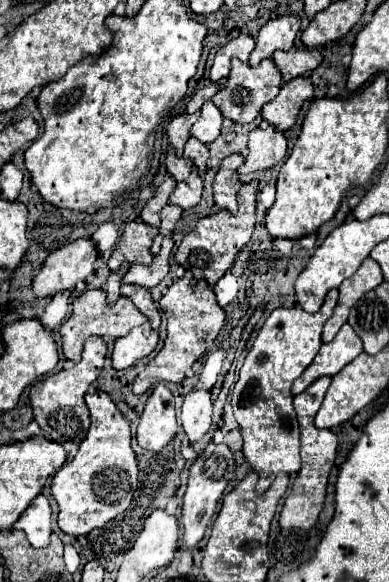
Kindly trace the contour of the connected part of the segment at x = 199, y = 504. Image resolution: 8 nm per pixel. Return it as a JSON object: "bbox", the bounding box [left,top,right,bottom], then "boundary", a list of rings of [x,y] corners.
{"bbox":[181,443,235,547],"boundary":[[[209,443],[205,447],[205,451],[191,465],[189,481],[187,481],[187,493],[183,497],[183,517],[181,517],[183,543],[187,547],[195,547],[203,539],[205,529],[207,529],[213,513],[215,513],[217,501],[223,495],[233,473],[235,473],[235,459],[233,459],[231,449],[227,445],[217,445],[217,443]]]}

